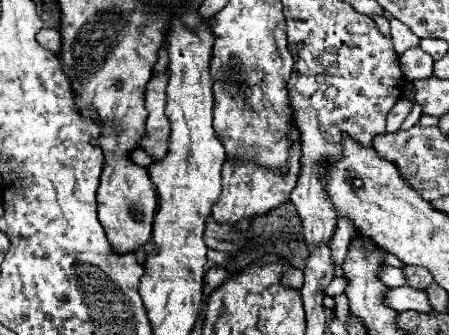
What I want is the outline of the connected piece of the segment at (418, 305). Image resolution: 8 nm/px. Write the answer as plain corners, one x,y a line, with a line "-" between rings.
400,286
400,288
388,288
384,294
384,302
394,308
396,312
404,310
416,310
416,312
432,312
432,306
428,302
426,292
410,288
410,286

